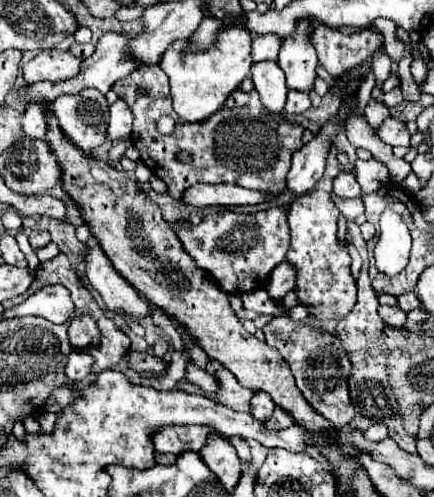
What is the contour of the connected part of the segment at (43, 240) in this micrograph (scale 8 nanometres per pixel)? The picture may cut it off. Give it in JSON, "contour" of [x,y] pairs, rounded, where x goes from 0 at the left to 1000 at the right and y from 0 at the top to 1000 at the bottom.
{"contour":[[[71,465],[67,485],[71,485],[76,501],[90,501],[90,497],[104,497],[118,489],[118,473],[113,473],[113,465]]]}

